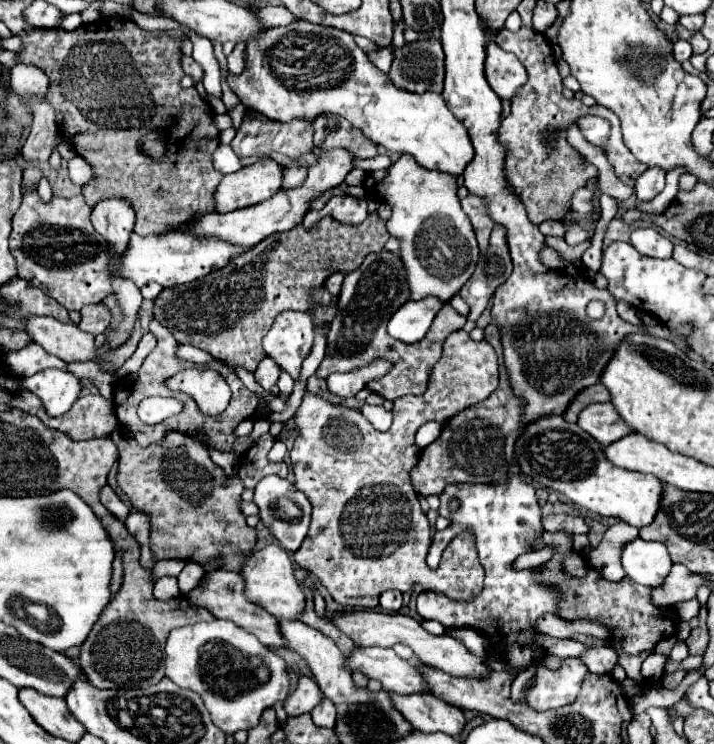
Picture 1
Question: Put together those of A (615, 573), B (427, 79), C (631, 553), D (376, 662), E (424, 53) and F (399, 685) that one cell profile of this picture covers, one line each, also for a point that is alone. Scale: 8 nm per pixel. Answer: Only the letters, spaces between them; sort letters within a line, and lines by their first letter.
A
B E
C
D F

